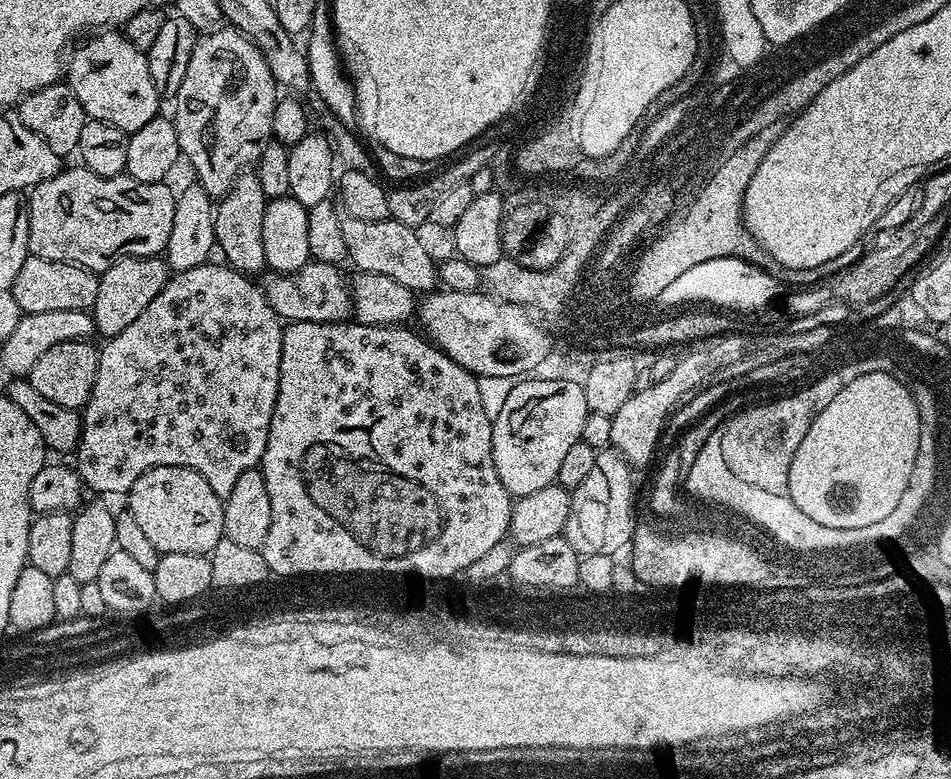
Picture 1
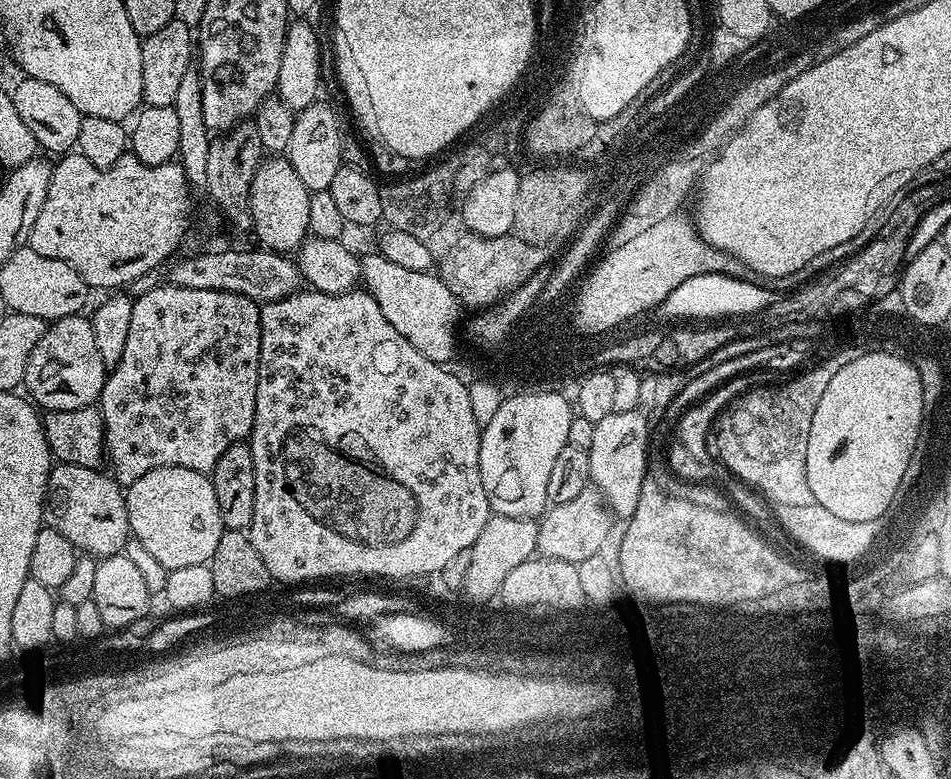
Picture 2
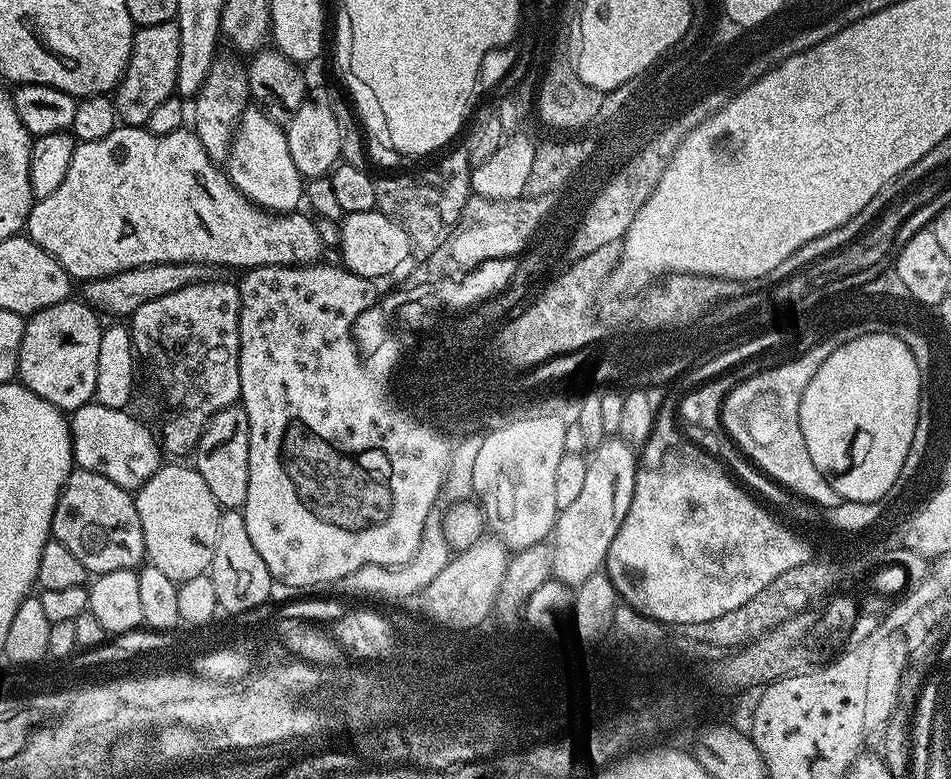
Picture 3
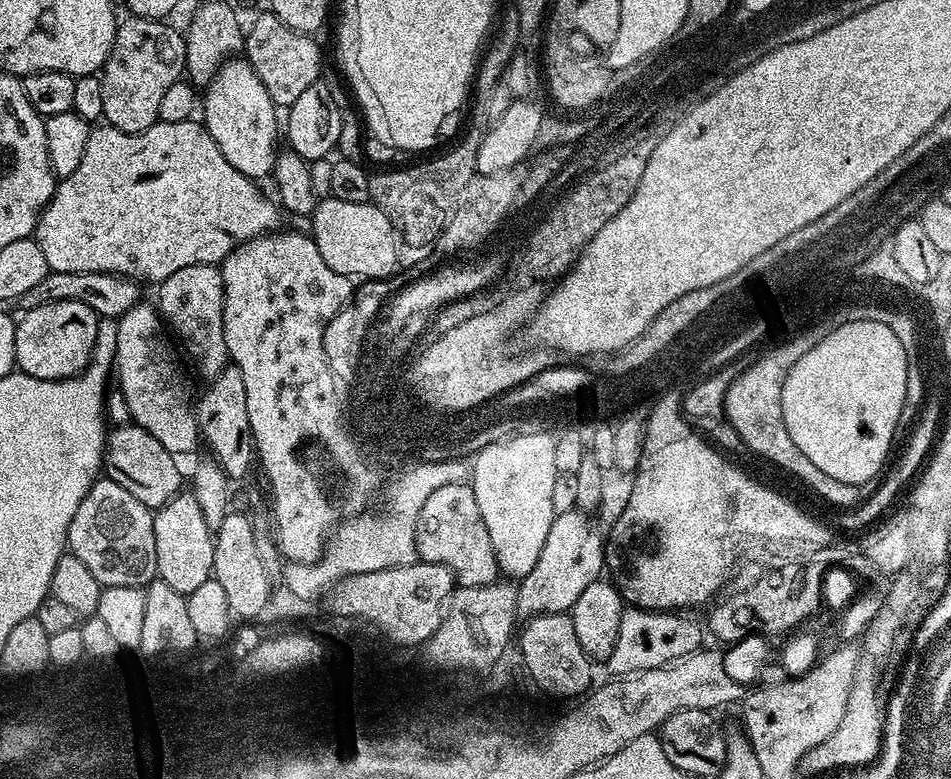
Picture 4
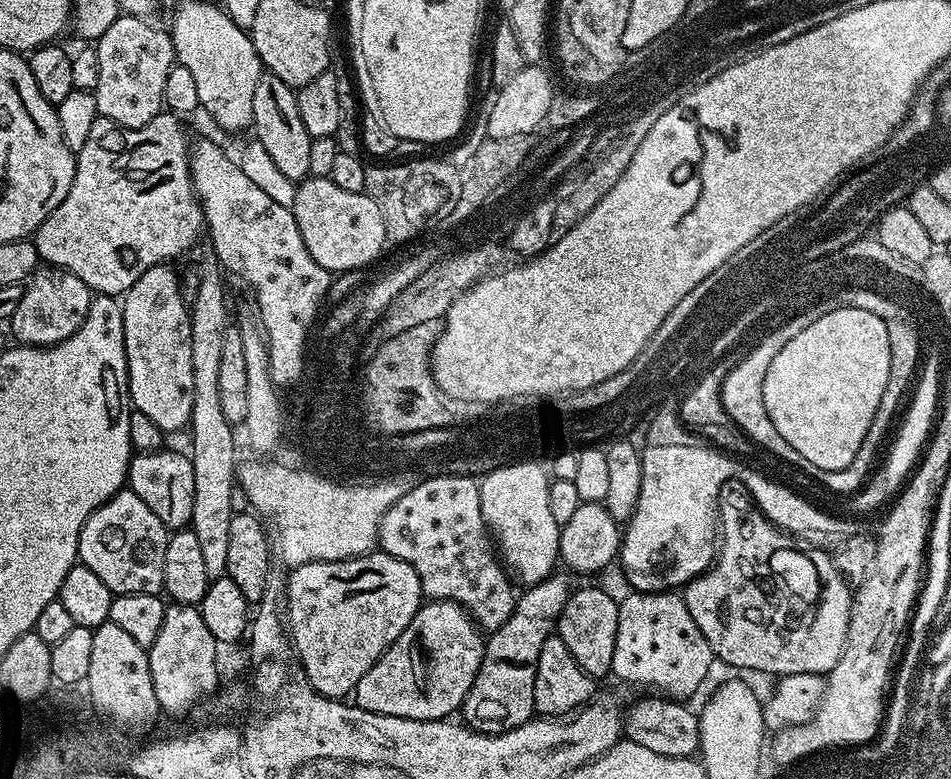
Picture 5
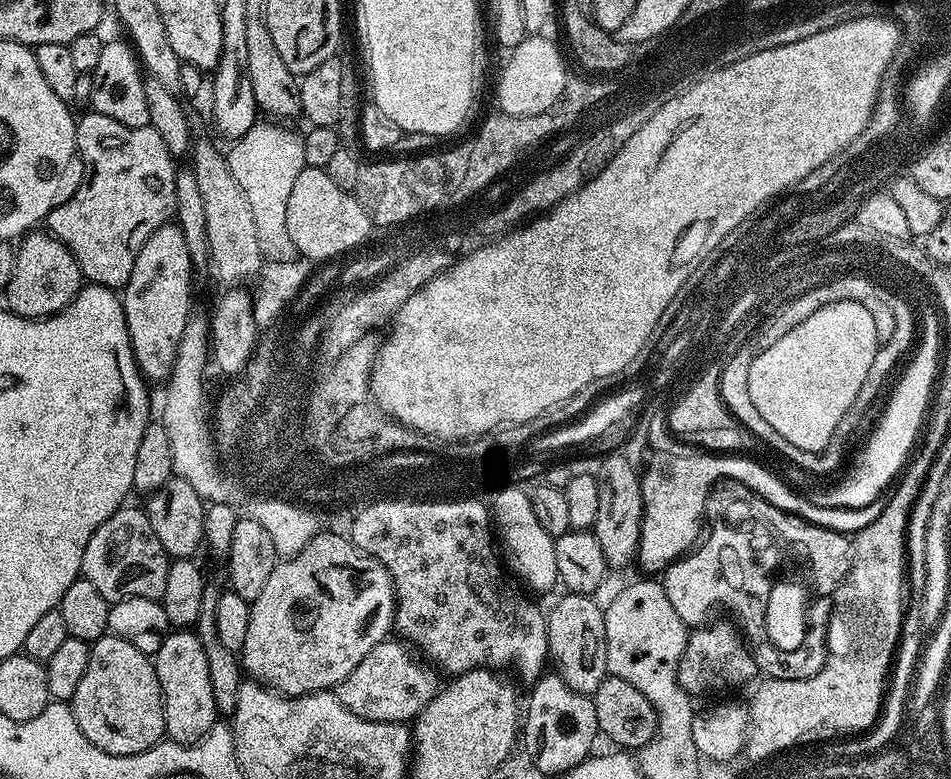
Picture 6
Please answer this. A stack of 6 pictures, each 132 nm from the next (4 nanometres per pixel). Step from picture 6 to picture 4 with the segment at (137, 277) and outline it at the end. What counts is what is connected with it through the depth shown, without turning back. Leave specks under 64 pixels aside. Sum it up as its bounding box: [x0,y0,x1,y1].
[114,302,200,456]

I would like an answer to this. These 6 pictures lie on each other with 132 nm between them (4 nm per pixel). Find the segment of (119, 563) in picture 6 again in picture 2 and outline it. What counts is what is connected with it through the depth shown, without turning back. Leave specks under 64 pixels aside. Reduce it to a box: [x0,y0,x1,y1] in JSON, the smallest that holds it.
[43,463,130,558]

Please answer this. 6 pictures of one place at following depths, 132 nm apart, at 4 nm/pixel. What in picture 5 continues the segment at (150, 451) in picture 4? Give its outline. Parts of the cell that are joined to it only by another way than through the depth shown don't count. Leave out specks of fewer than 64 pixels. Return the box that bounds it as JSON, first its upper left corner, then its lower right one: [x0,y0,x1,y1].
[126,451,194,530]

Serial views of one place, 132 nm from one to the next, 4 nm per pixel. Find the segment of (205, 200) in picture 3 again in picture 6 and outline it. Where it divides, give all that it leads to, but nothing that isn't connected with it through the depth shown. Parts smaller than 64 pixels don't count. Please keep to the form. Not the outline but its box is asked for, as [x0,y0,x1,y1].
[46,110,177,290]

